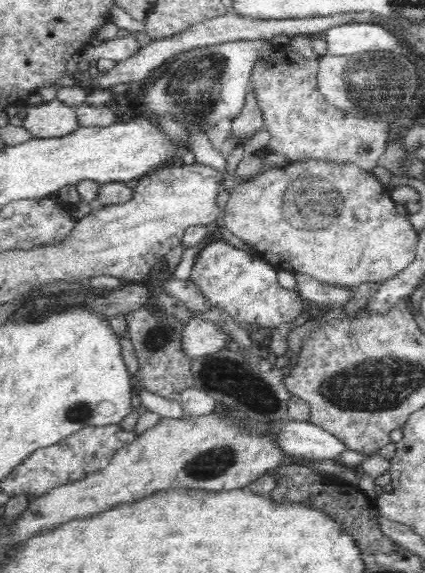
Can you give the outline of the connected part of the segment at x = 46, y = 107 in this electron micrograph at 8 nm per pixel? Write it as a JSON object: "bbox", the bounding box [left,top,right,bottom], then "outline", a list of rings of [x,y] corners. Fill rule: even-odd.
{"bbox":[19,98,80,138],"outline":[[[57,98],[30,106],[22,102],[19,106],[26,106],[27,116],[23,120],[22,127],[33,138],[63,137],[80,128],[74,107],[60,102]]]}

